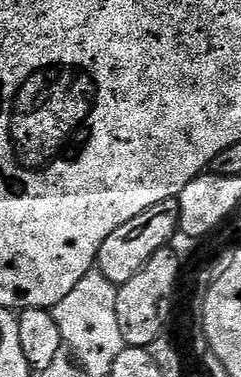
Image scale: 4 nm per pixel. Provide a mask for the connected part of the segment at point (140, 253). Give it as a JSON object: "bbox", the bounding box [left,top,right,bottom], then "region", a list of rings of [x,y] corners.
{"bbox":[95,198,180,288],"region":[[[168,198],[162,204],[154,204],[142,216],[134,216],[122,228],[110,232],[102,244],[102,248],[96,257],[95,269],[106,280],[113,282],[117,288],[128,283],[136,273],[141,270],[147,262],[160,250],[169,245],[172,237],[177,237],[180,228],[180,204],[176,198]]]}

